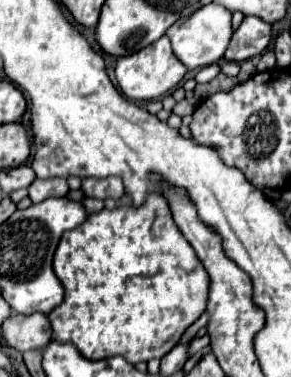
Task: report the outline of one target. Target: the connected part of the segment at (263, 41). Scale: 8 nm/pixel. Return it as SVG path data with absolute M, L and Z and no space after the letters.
M244 17L242 25L234 31L234 39L226 49L224 59L248 61L264 53L272 43L272 25L258 17Z

